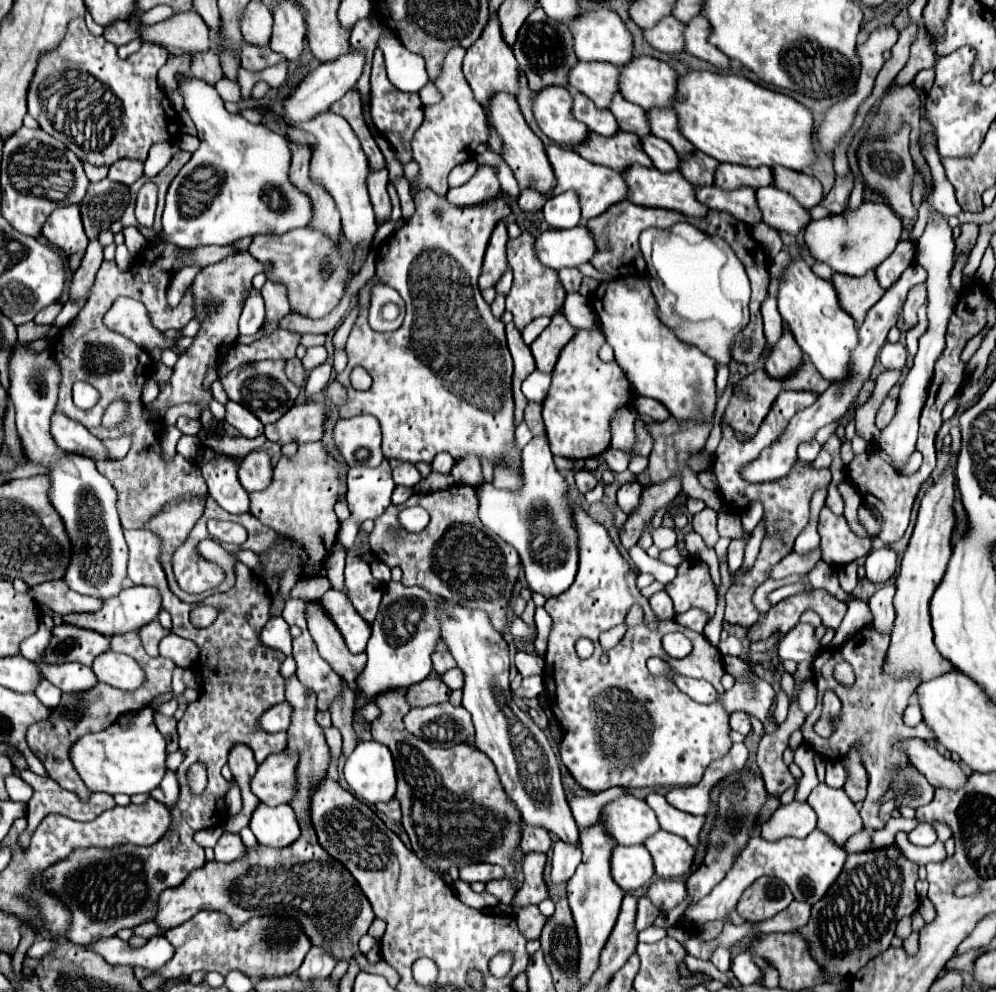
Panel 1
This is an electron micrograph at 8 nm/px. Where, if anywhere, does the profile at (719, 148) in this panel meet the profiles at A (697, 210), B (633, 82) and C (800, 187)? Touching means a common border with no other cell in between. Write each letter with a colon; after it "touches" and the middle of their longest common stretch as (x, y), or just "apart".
A: apart
B: touches (678, 90)
C: touches (789, 168)

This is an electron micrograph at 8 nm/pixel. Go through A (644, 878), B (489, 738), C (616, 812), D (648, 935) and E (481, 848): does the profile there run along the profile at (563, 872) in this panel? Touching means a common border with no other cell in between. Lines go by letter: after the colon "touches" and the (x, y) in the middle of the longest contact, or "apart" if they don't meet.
A: apart
B: touches (568, 842)
C: apart
D: apart
E: apart

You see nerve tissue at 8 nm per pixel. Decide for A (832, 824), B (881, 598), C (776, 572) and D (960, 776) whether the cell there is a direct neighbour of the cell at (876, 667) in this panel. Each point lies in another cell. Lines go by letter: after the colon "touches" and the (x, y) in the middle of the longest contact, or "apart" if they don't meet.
A: touches (861, 818)
B: touches (880, 632)
C: apart
D: touches (910, 738)

